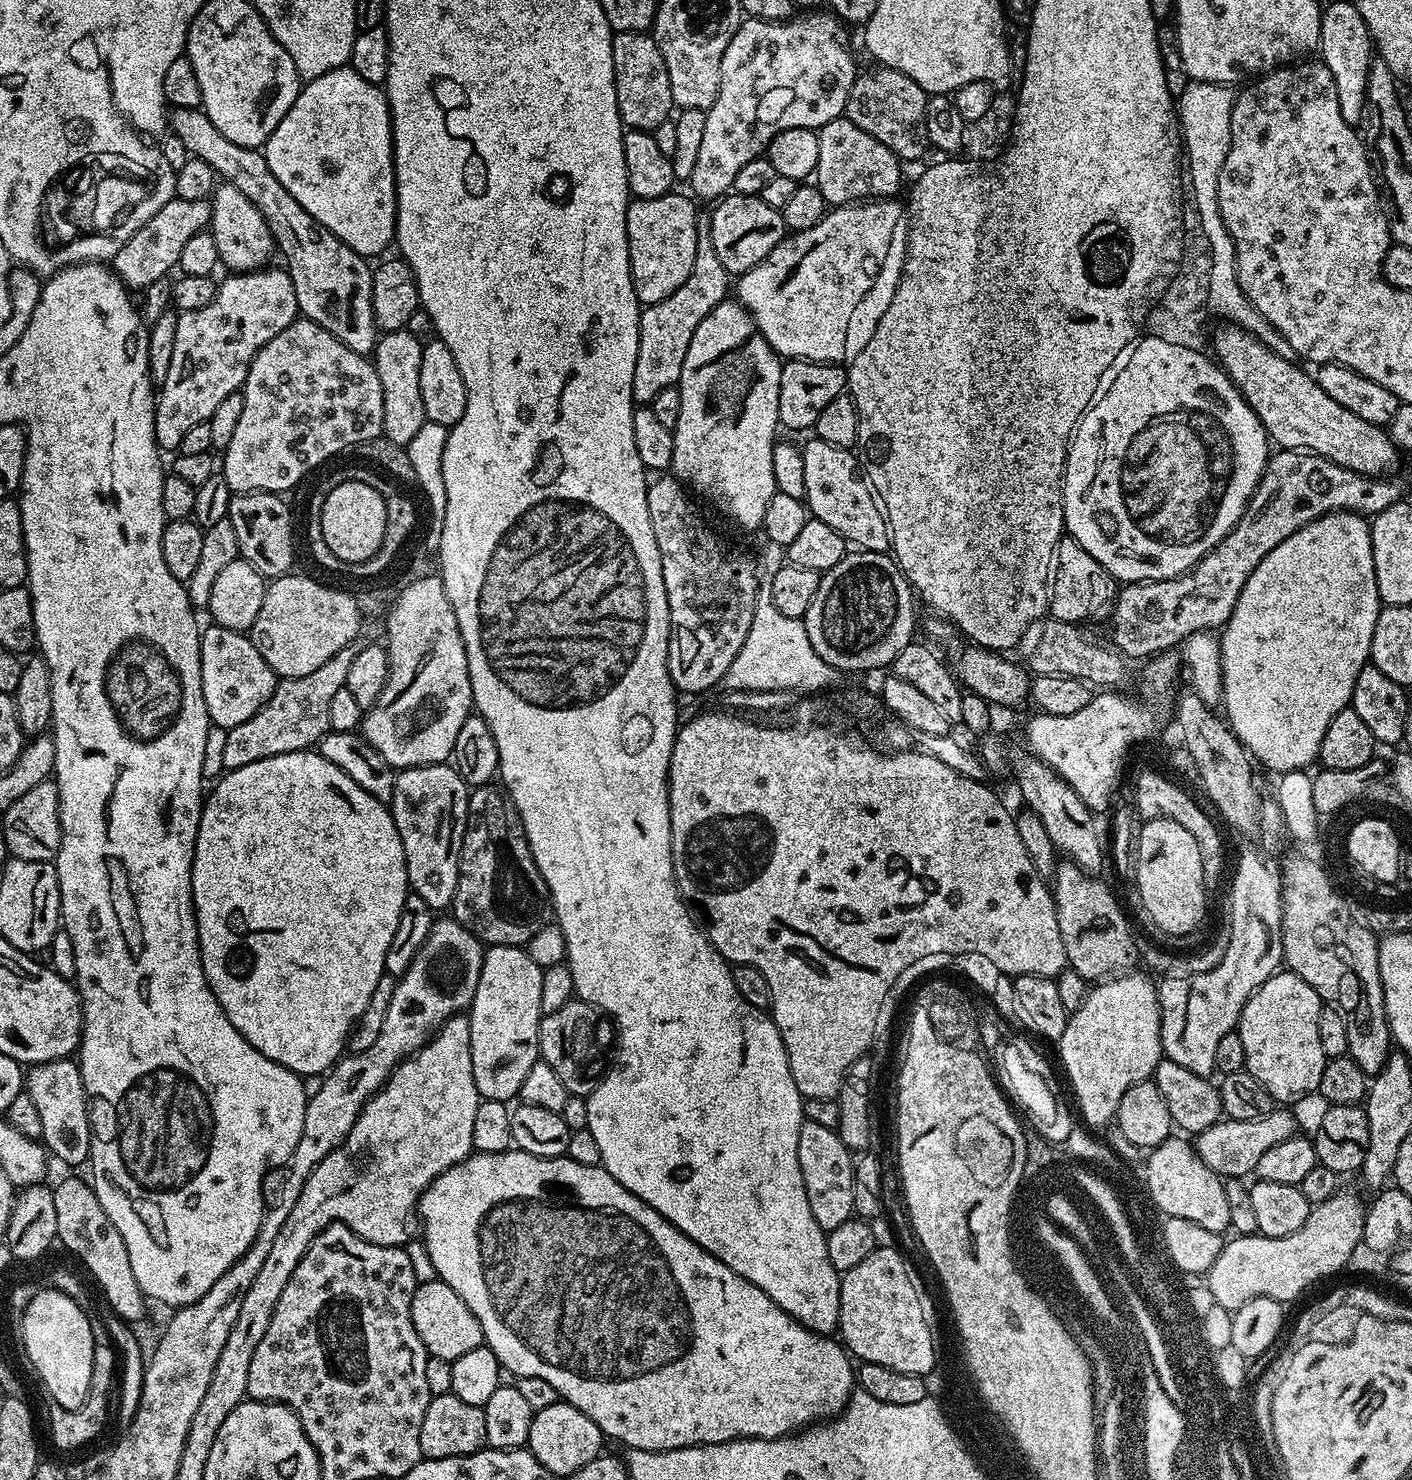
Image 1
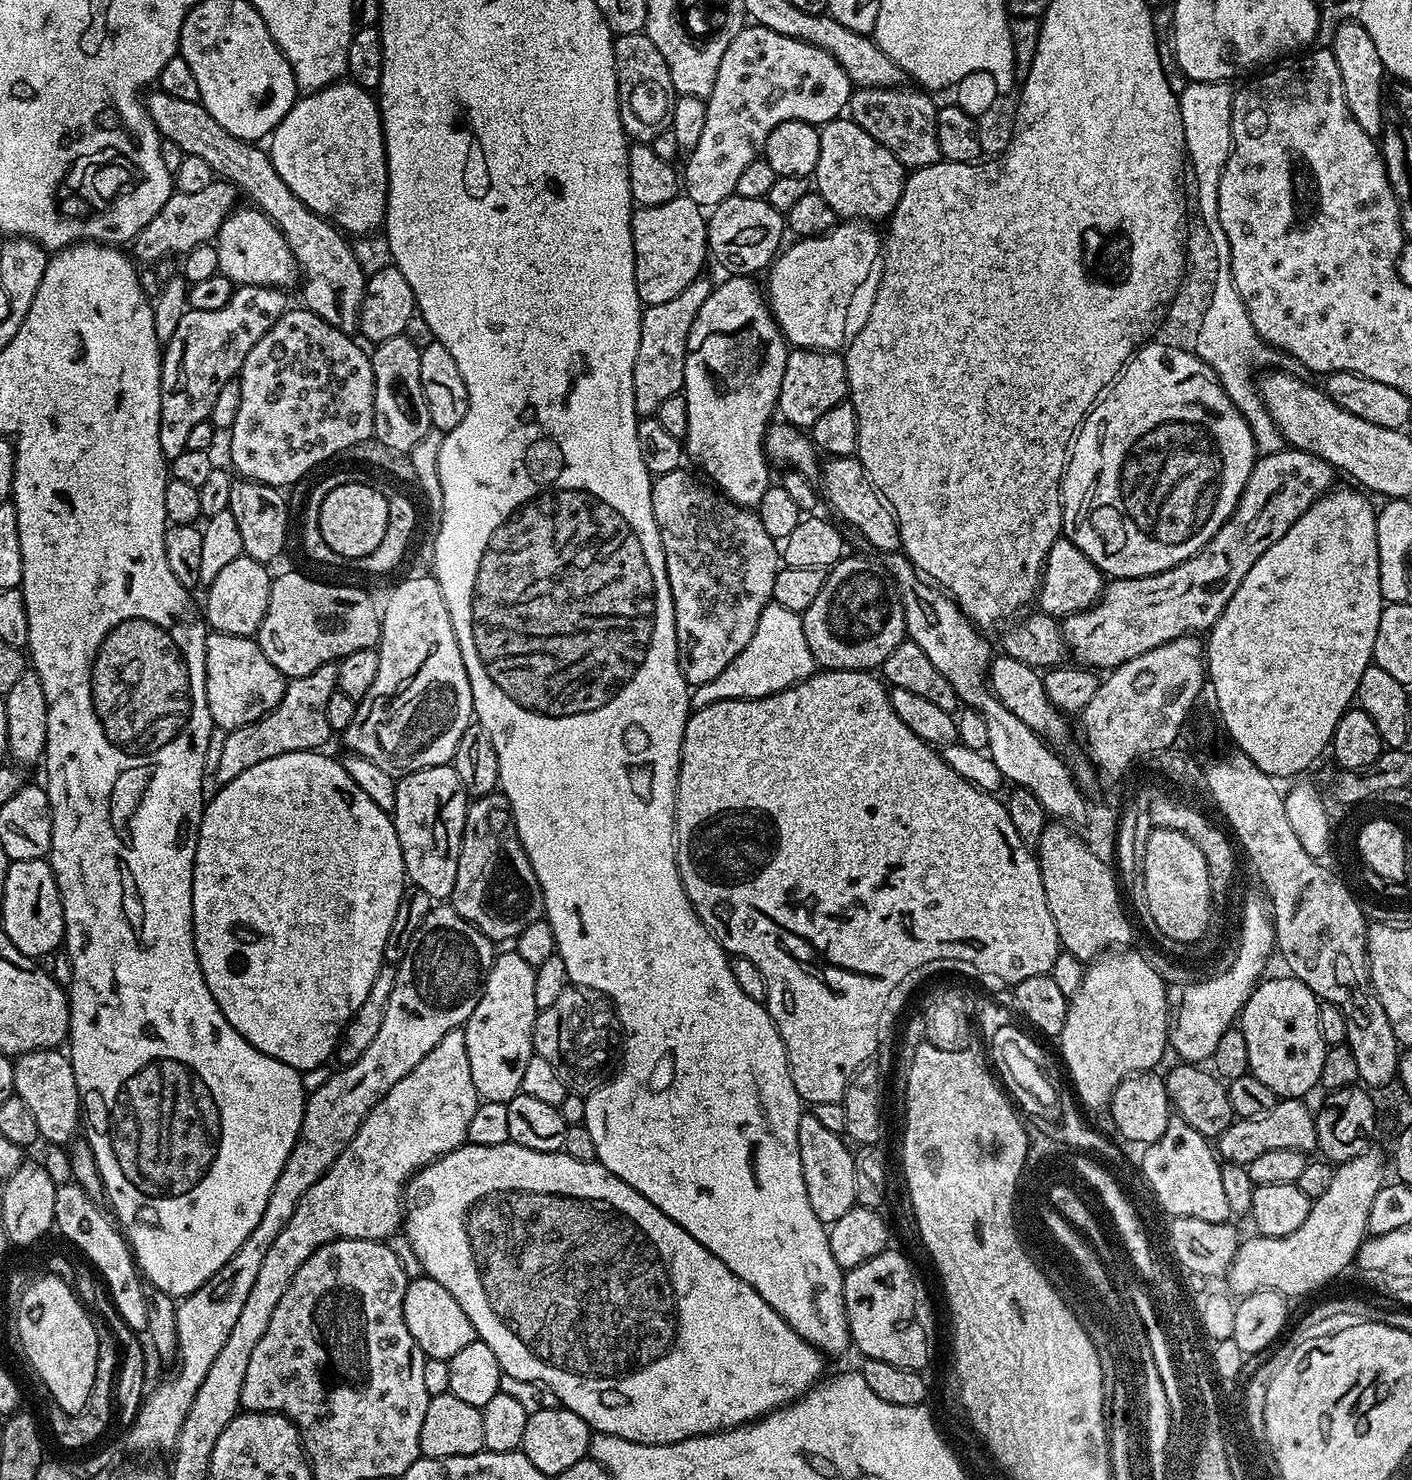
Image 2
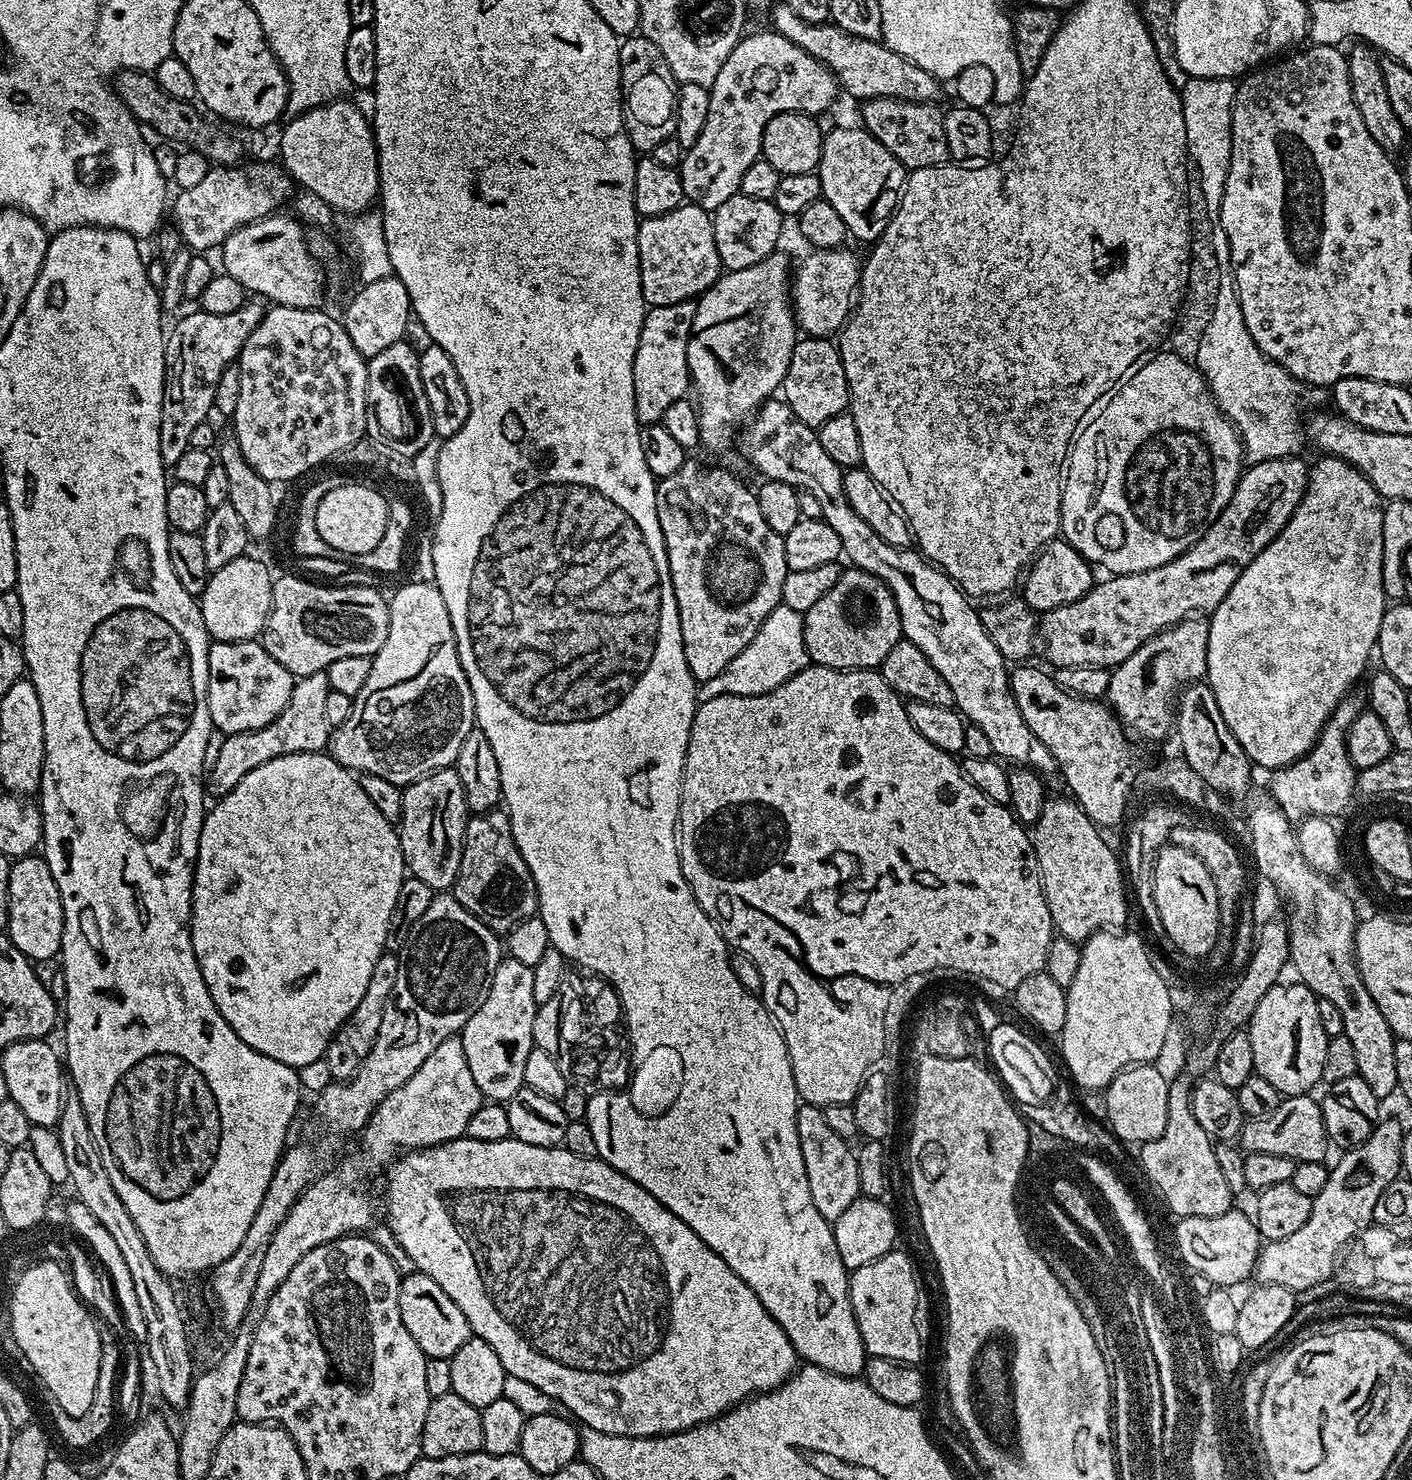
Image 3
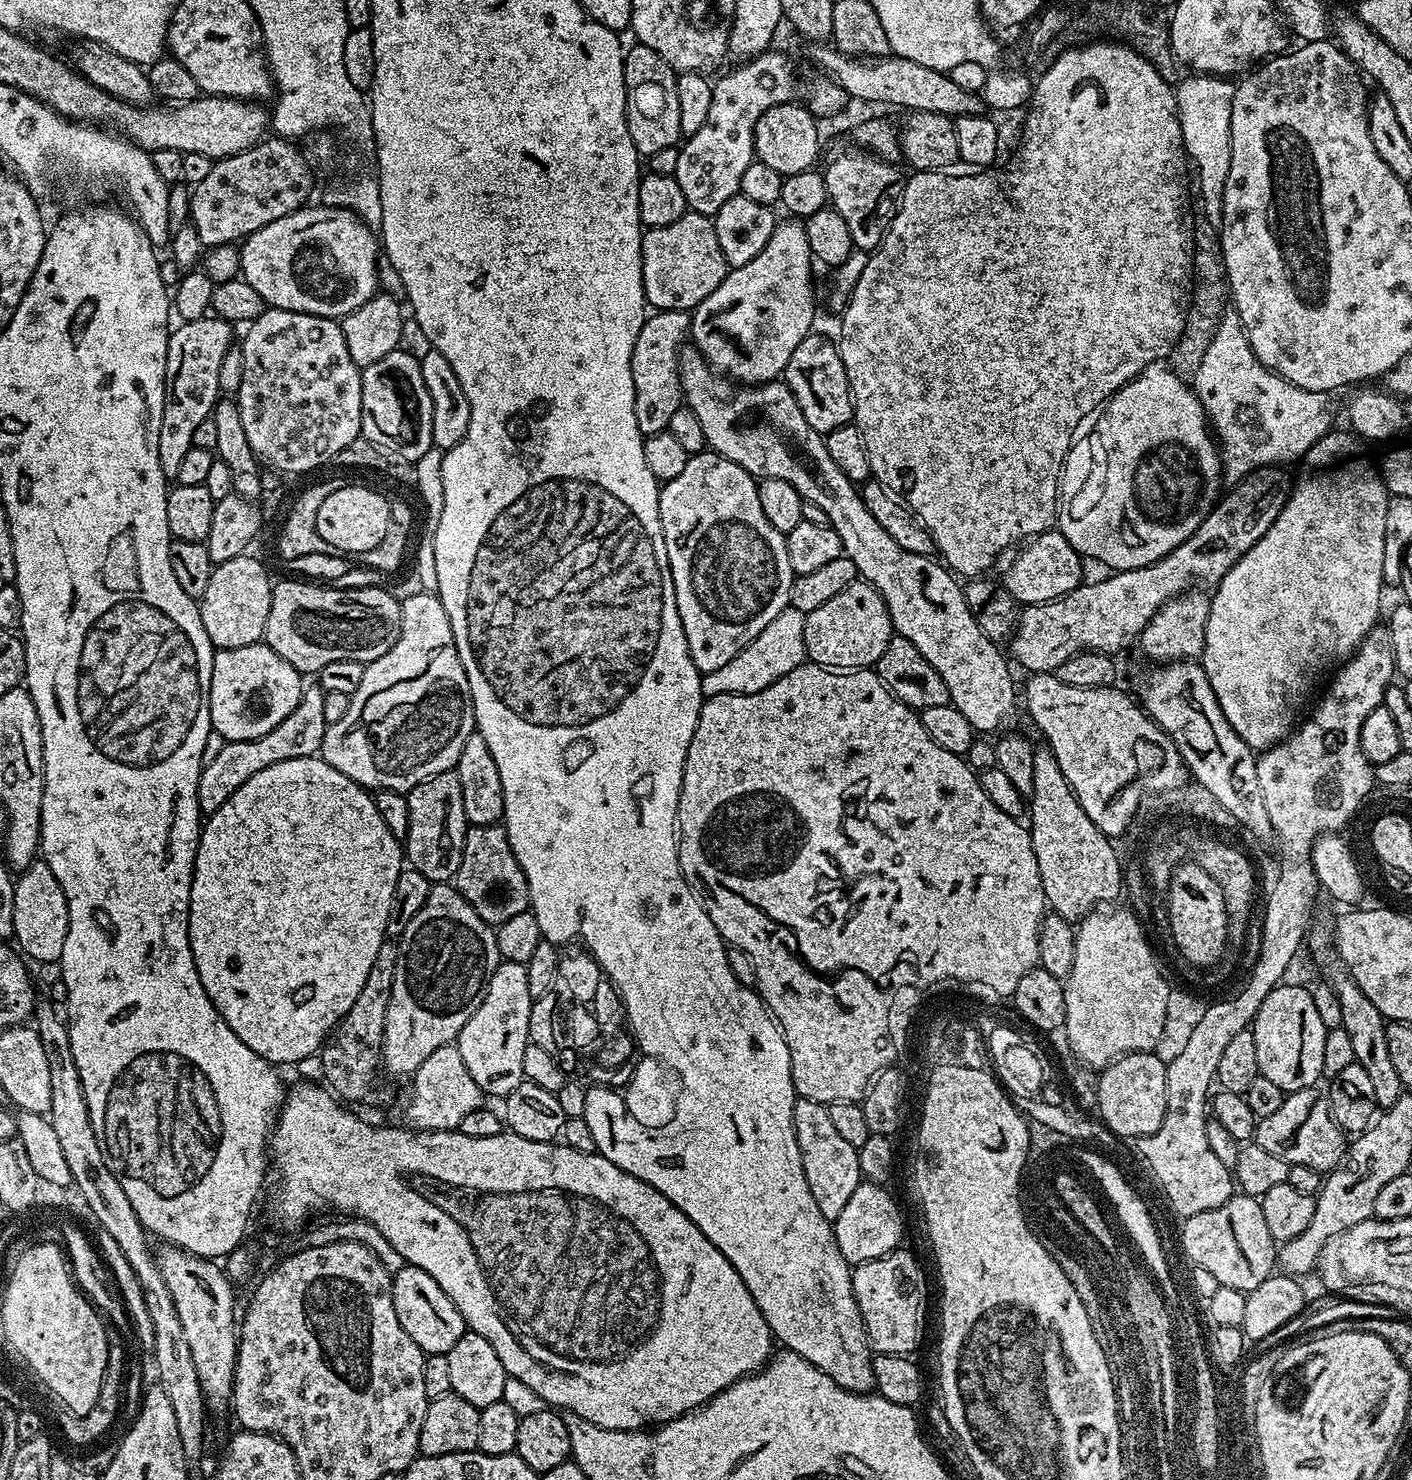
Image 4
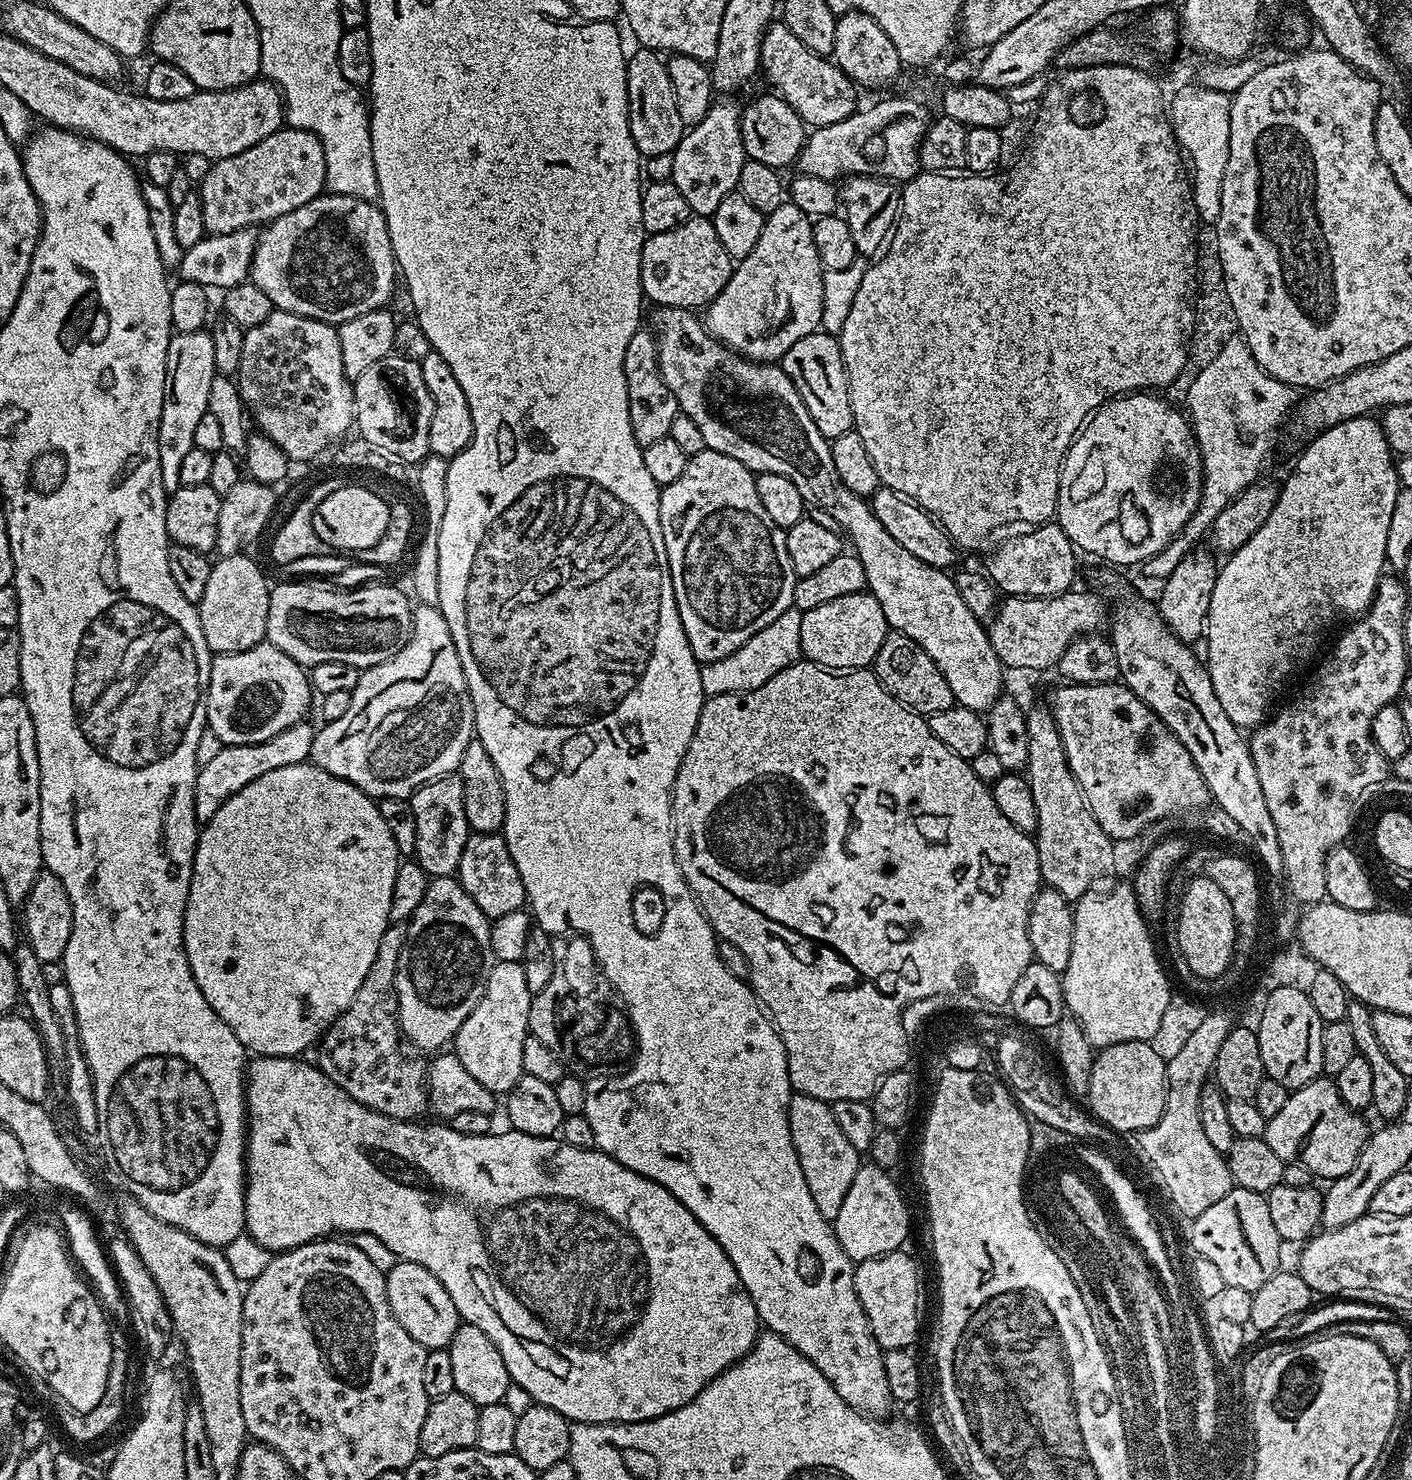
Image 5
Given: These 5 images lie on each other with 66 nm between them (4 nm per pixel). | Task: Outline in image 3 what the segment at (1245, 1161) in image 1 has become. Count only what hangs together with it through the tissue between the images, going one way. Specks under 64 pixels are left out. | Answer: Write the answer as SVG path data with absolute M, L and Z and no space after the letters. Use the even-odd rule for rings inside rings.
M1312 1094L1281 1099L1278 1110L1266 1118L1248 1120L1240 1131L1238 1144L1245 1153L1265 1152L1302 1162L1318 1162L1327 1157L1330 1141L1323 1124L1323 1114L1317 1097Z

